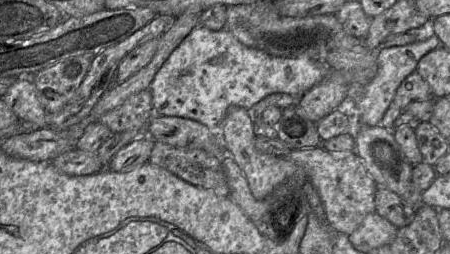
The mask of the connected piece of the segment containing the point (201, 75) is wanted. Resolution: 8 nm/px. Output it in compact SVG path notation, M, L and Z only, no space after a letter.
M198 25L164 62L149 89L154 114L196 120L219 131L229 107L247 110L274 93L303 95L329 70L323 61L271 56L242 44L227 29L212 31Z

